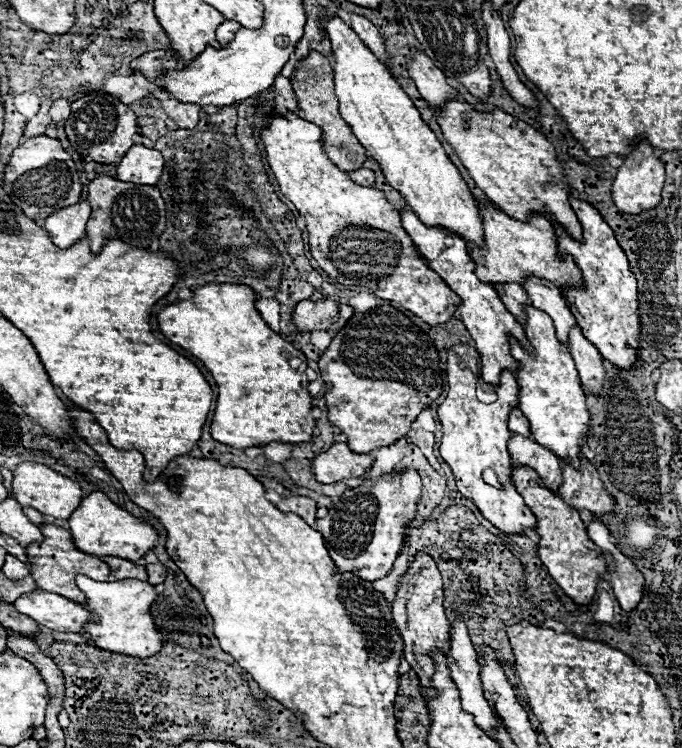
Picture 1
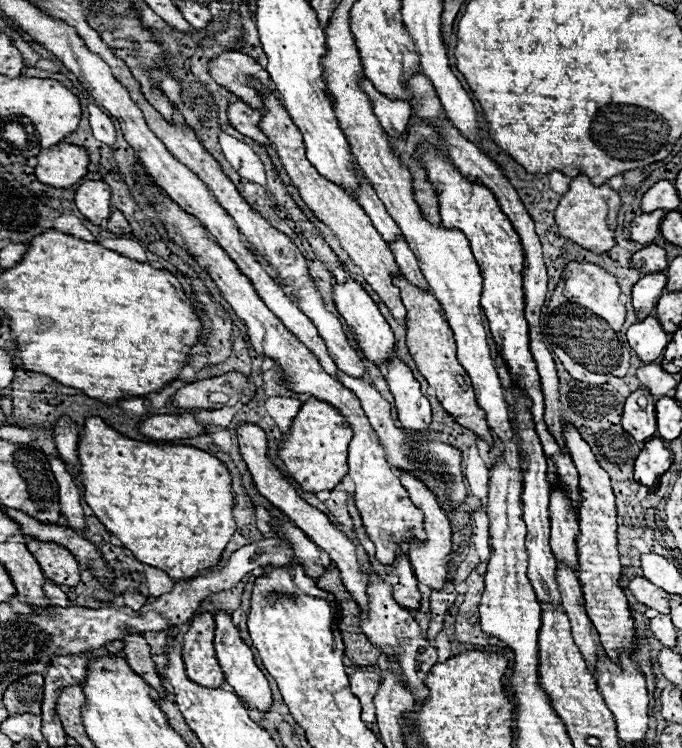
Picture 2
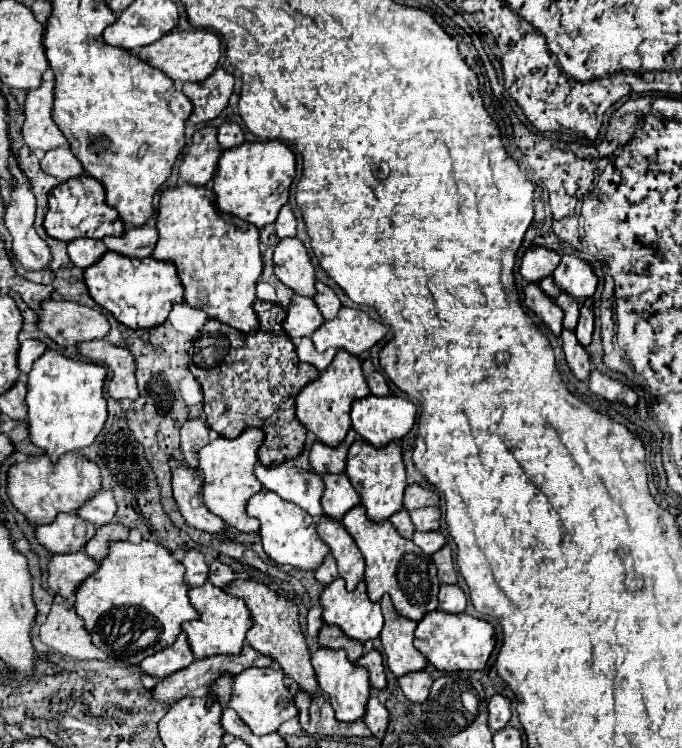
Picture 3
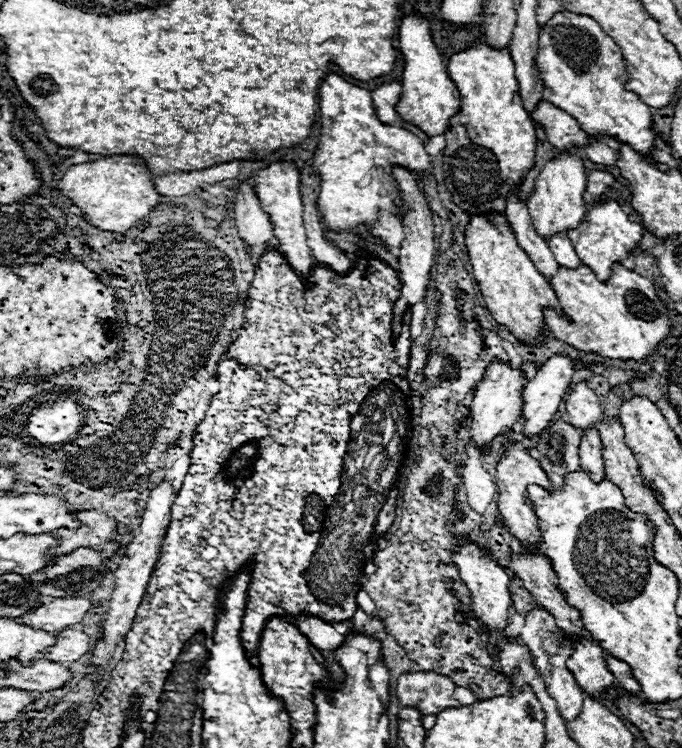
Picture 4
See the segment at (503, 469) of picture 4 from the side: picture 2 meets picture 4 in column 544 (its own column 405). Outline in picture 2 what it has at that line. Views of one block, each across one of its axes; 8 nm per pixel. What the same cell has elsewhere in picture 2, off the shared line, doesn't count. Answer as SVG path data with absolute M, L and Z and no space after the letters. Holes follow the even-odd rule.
M400 472L400 480L402 480L402 486L408 490L410 500L414 502L414 506L424 512L424 530L428 534L428 540L426 542L412 542L410 552L408 552L408 560L412 564L412 570L414 570L416 578L422 584L426 584L432 590L442 590L444 584L448 582L448 560L450 560L450 552L452 552L448 516L440 508L440 504L436 502L436 496L424 484L420 484L420 480L416 480L408 472Z

